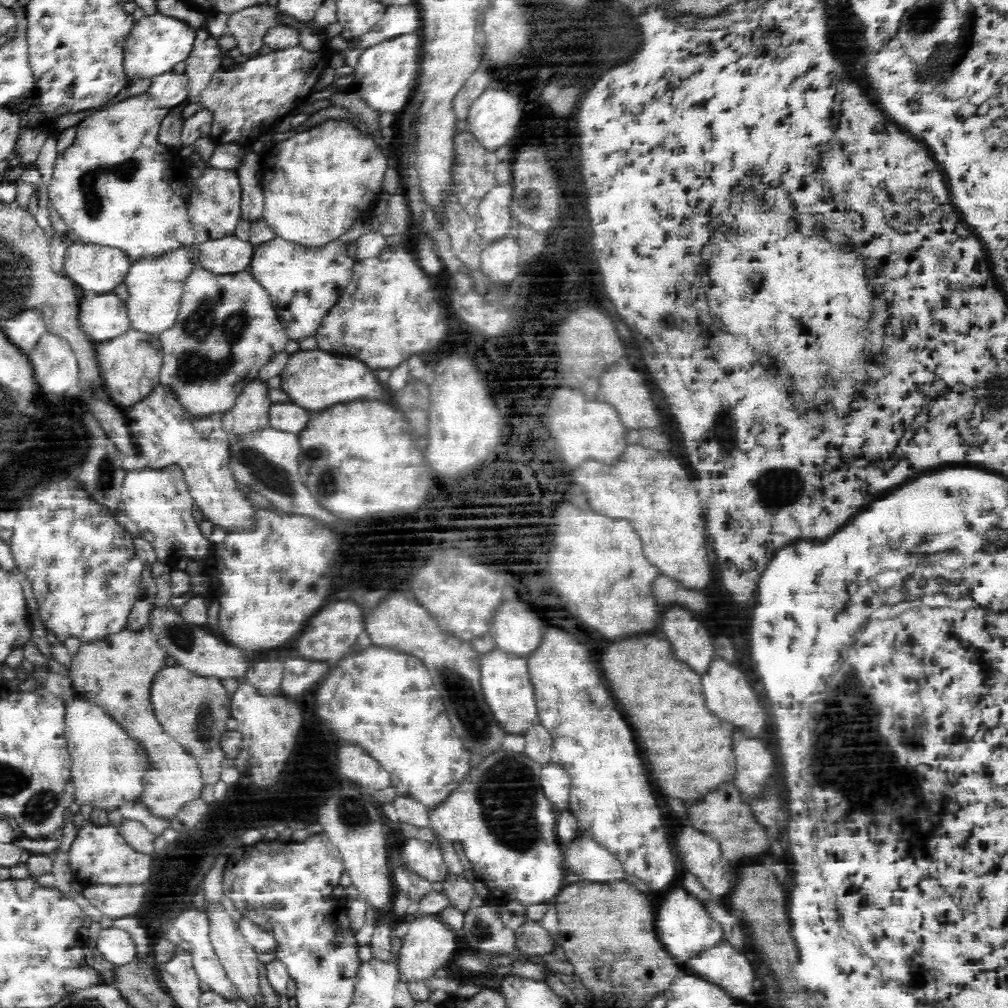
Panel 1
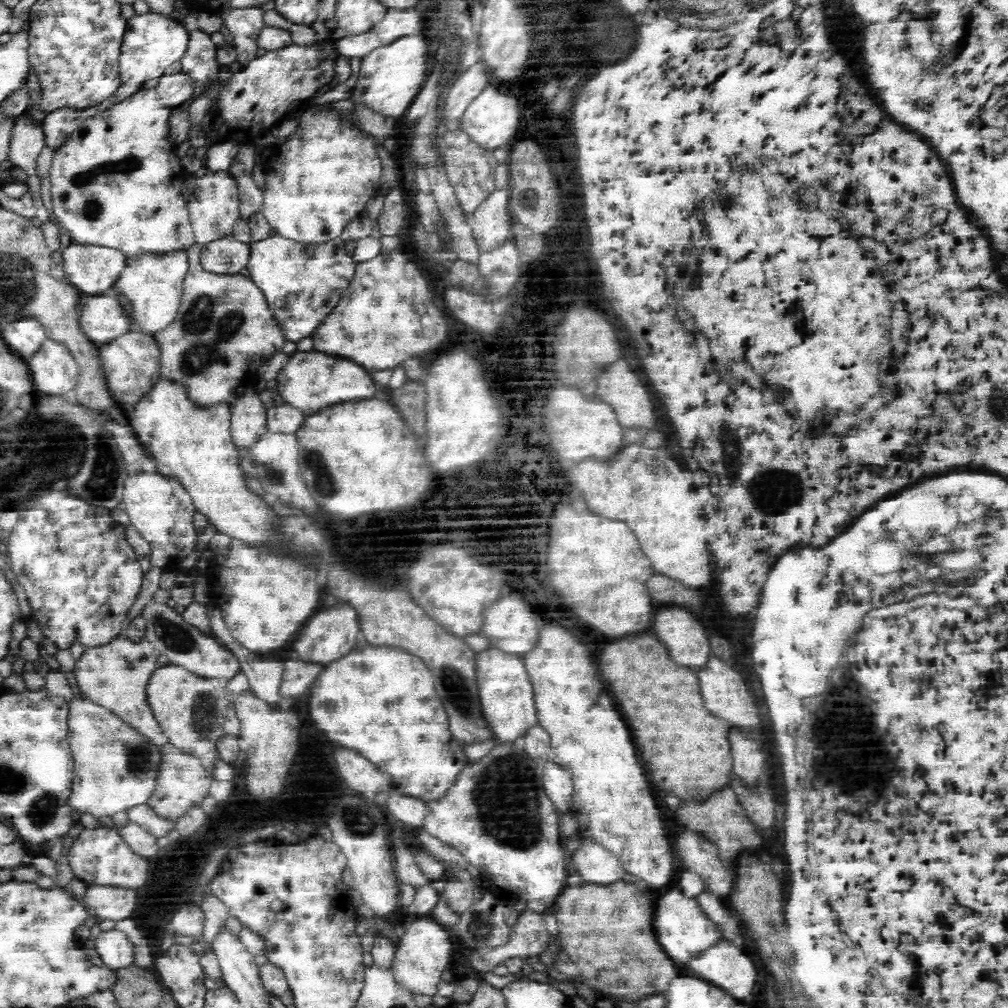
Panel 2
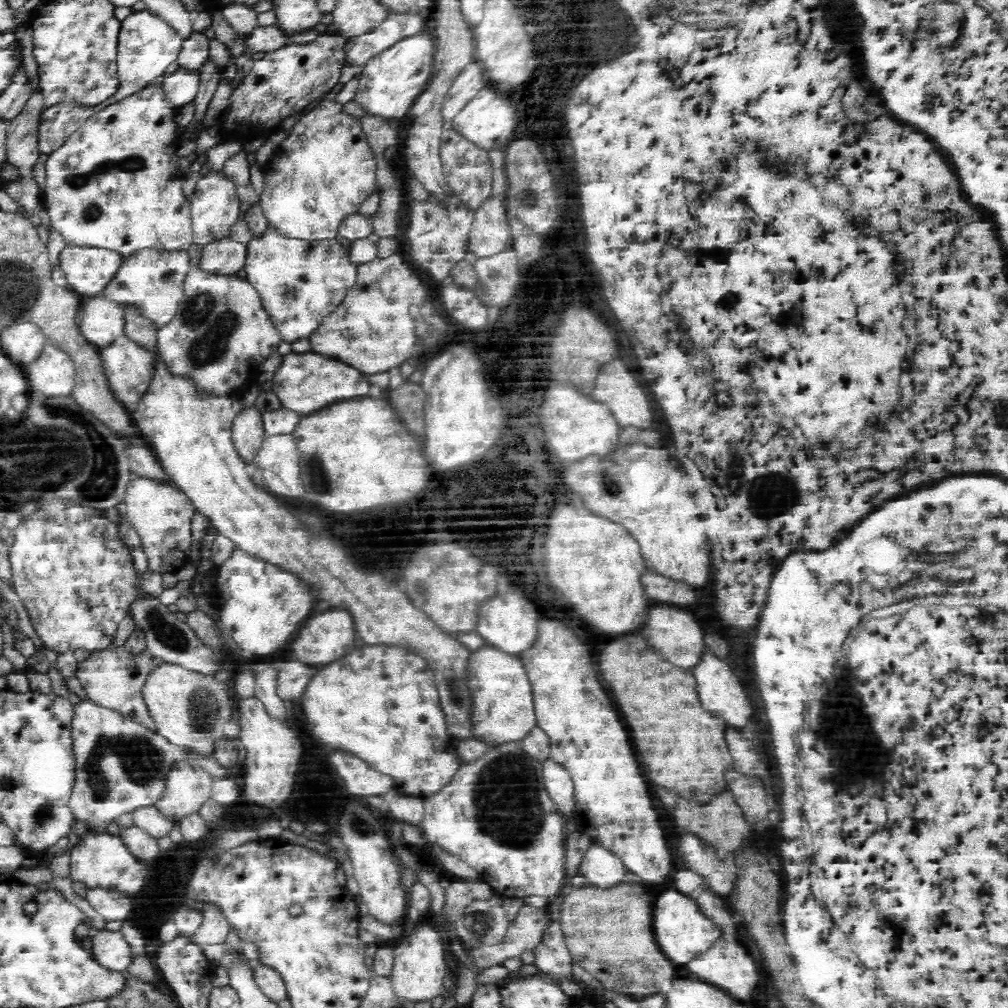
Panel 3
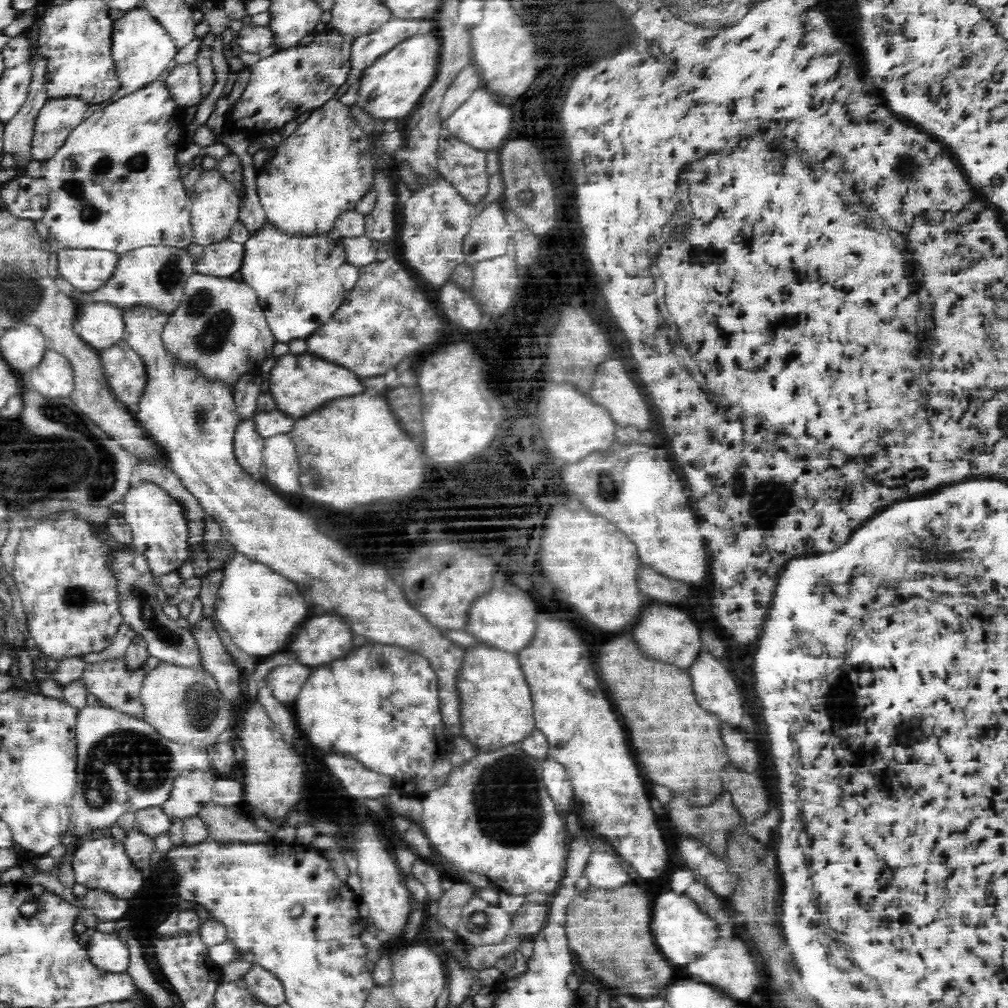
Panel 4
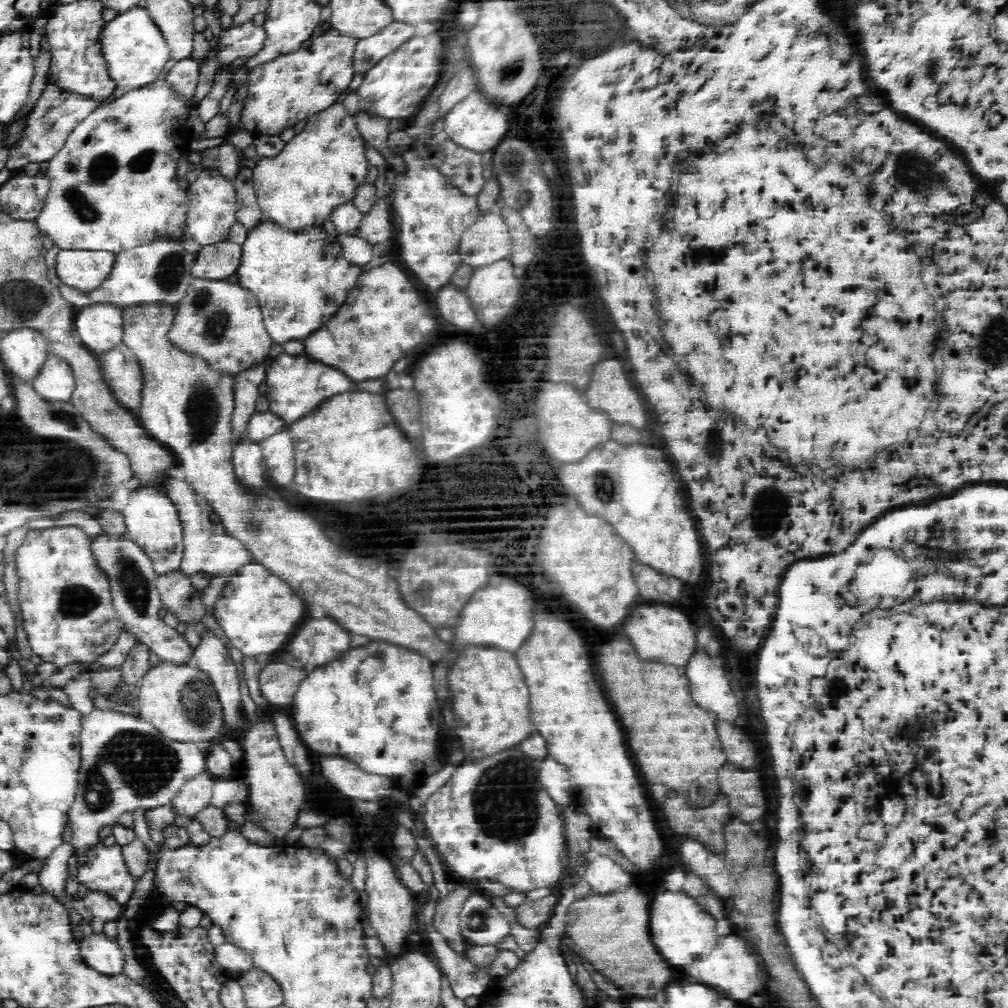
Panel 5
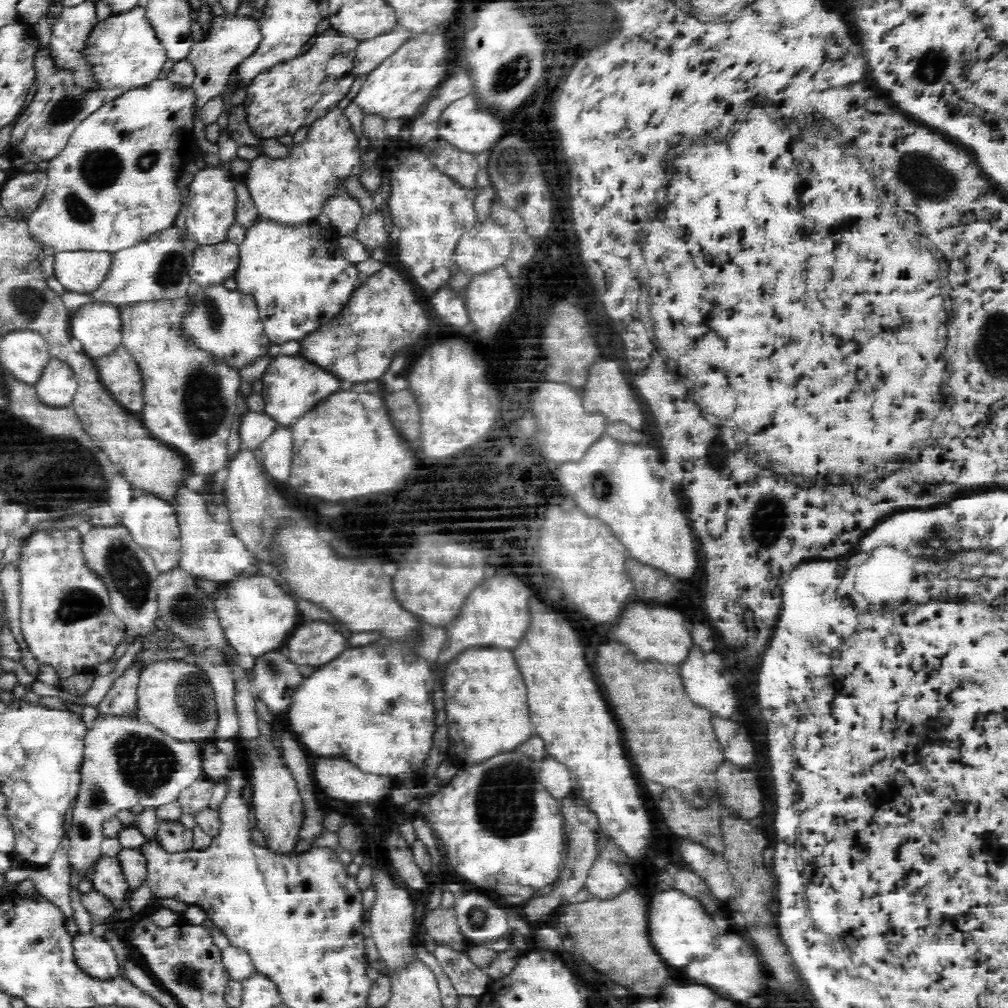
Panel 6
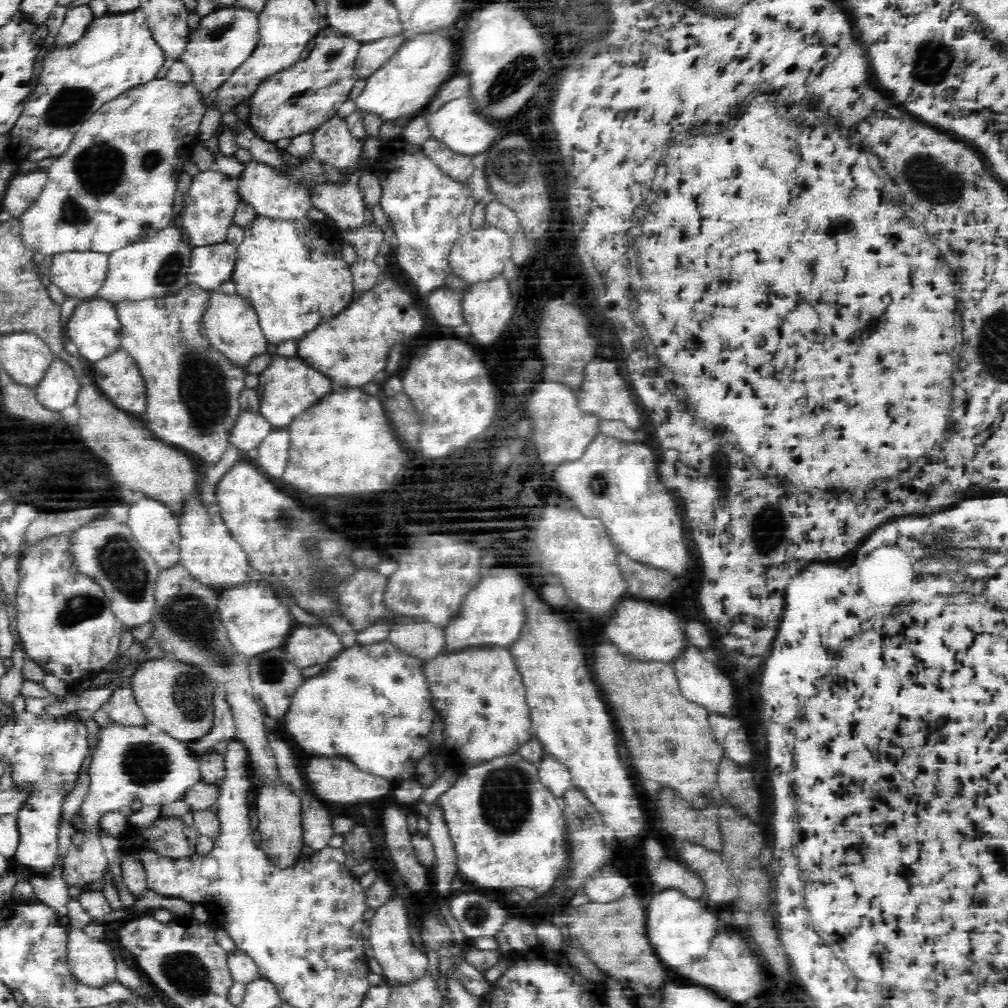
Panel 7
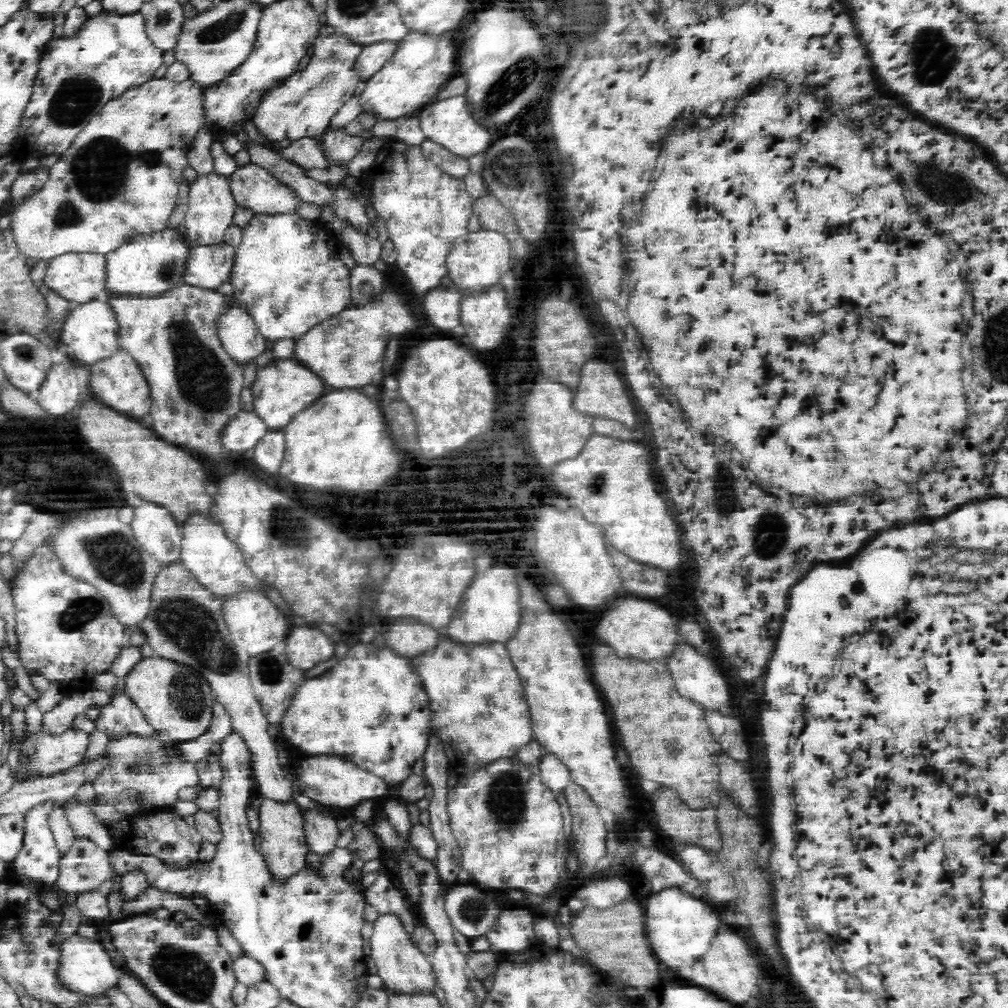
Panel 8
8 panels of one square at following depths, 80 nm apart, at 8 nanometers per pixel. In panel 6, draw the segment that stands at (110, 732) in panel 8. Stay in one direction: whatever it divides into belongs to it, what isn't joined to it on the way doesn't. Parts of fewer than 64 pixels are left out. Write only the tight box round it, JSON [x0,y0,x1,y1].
[97,660,146,719]

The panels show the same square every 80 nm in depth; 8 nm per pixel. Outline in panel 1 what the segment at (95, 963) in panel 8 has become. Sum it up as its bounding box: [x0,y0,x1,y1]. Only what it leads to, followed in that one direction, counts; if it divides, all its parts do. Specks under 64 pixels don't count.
[95,929,137,966]

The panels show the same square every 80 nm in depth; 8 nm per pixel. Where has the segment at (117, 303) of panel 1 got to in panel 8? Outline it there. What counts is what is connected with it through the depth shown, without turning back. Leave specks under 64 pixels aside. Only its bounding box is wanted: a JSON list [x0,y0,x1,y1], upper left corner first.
[58,298,119,367]

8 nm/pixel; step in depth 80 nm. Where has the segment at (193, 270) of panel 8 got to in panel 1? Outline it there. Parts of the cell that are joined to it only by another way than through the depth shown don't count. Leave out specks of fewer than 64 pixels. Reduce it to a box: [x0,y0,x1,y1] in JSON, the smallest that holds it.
[198,234,255,275]

